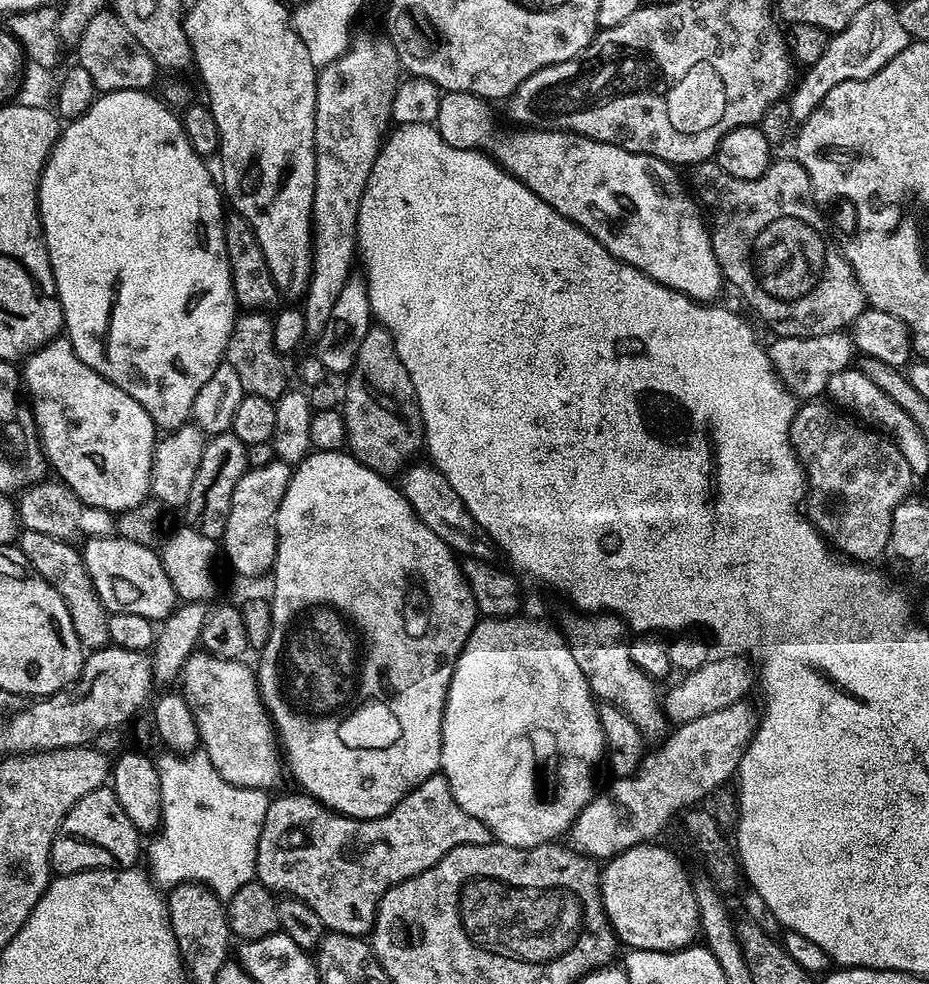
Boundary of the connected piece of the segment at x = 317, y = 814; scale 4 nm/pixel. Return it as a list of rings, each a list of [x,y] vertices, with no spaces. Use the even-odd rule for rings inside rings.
[[[437,774],[426,778],[426,782],[422,782],[410,794],[406,794],[402,798],[402,802],[398,802],[398,806],[394,806],[384,816],[379,816],[373,820],[355,820],[349,816],[343,816],[341,812],[334,812],[320,801],[314,799],[307,794],[299,794],[300,796],[280,796],[271,801],[266,810],[266,822],[262,822],[262,834],[258,838],[258,854],[256,855],[256,880],[261,884],[265,884],[273,894],[283,894],[285,897],[293,900],[301,900],[306,902],[306,906],[310,906],[310,910],[314,910],[314,914],[318,914],[318,918],[322,918],[325,929],[341,932],[342,934],[350,934],[351,936],[367,937],[372,931],[372,926],[376,922],[376,908],[380,904],[380,899],[390,891],[396,884],[409,880],[411,876],[416,876],[422,870],[426,870],[430,866],[434,866],[445,856],[450,850],[454,850],[460,844],[490,844],[493,843],[494,837],[492,831],[482,822],[478,822],[478,818],[474,818],[470,814],[466,814],[466,810],[462,810],[462,806],[458,806],[458,802],[454,802],[454,794],[448,785],[448,779],[442,774]]]

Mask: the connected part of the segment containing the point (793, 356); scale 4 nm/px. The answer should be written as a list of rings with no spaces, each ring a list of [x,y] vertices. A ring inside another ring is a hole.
[[[841,330],[830,334],[817,336],[782,336],[773,339],[773,344],[767,345],[768,359],[776,370],[779,383],[783,385],[793,397],[804,402],[811,401],[819,392],[823,393],[828,387],[828,379],[833,372],[840,372],[849,367],[854,360],[854,345],[851,335]]]

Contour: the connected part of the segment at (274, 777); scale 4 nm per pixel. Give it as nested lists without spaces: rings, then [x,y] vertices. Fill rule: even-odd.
[[[196,650],[184,662],[182,694],[196,719],[202,751],[210,758],[214,770],[218,770],[218,774],[234,786],[273,790],[272,788],[283,782],[284,776],[286,780],[286,760],[276,735],[276,726],[260,697],[257,673],[253,669],[251,672],[244,663],[243,659],[227,660],[212,656],[203,650]]]

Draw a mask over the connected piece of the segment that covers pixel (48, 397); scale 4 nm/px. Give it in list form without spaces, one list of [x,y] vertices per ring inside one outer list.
[[[66,338],[50,341],[27,357],[23,364],[22,384],[30,397],[32,416],[36,419],[36,429],[40,431],[51,471],[60,475],[57,477],[80,499],[81,505],[88,507],[89,504],[92,508],[119,514],[145,503],[152,490],[152,455],[158,439],[158,429],[150,414],[146,414],[126,390],[114,386],[86,366]]]

